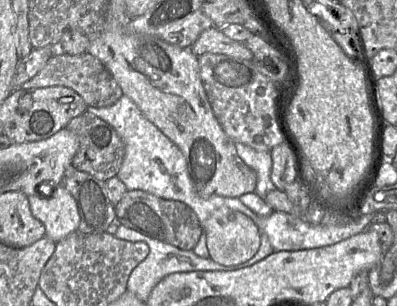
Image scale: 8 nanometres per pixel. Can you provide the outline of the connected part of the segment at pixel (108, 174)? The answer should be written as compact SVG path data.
M86 111L73 118L67 128L79 138L79 147L71 162L73 167L103 181L117 175L125 155L125 145L111 125Z

